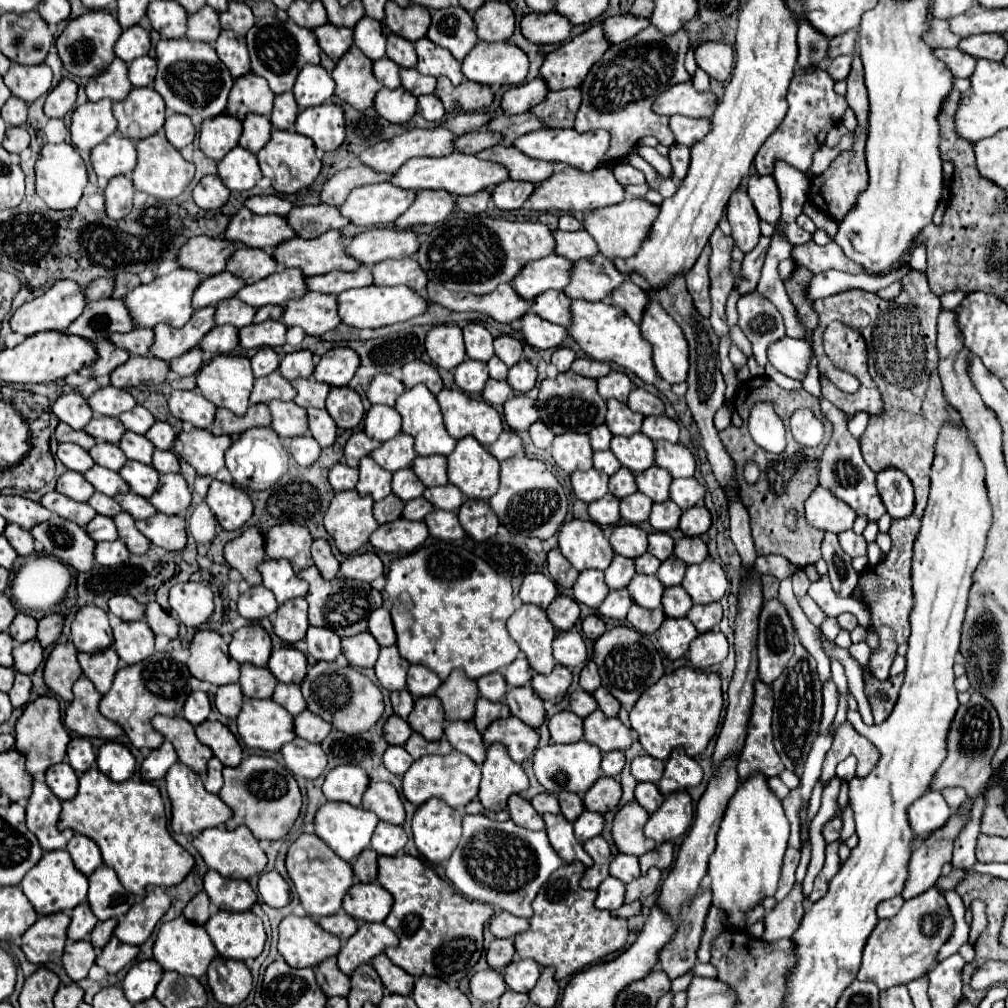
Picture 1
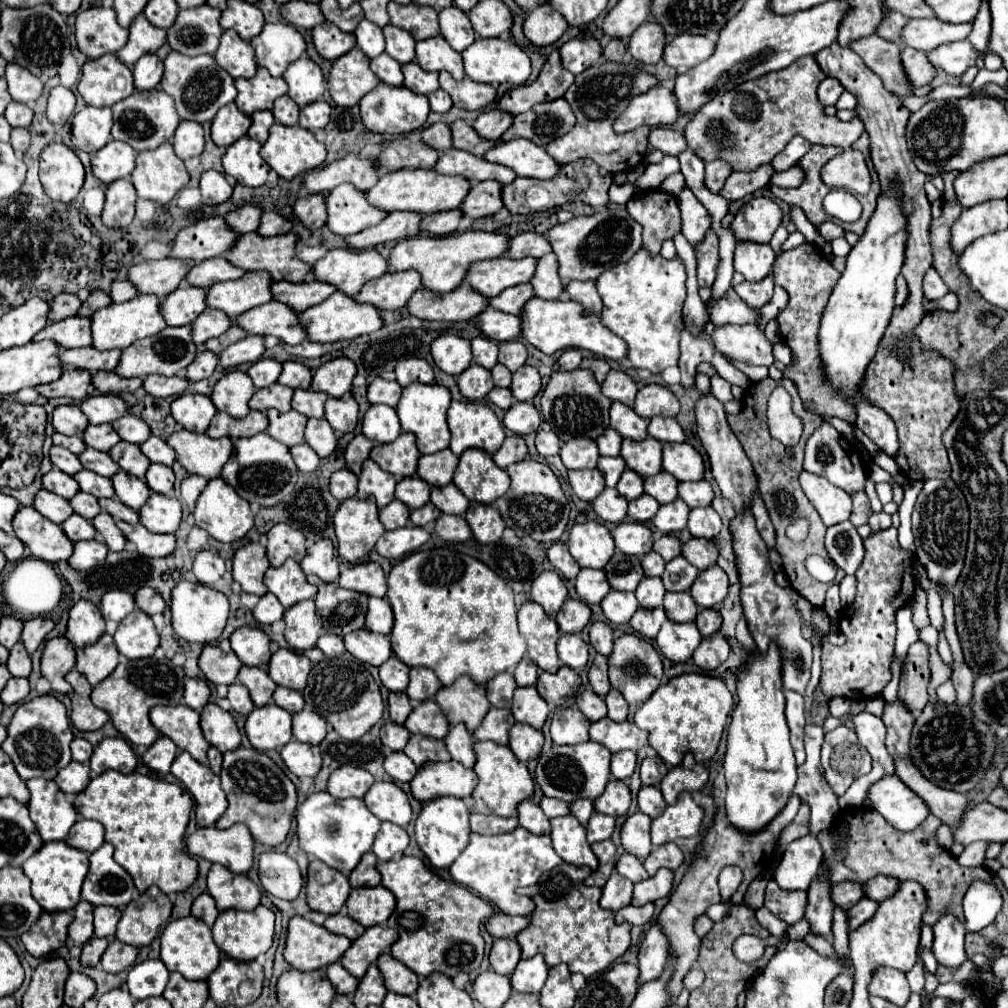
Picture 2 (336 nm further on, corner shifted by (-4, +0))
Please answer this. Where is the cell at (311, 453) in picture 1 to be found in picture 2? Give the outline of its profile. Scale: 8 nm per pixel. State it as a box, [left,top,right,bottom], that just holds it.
[291,443,319,473]

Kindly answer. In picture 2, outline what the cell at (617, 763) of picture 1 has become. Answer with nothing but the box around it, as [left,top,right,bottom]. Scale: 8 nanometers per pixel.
[611,751,635,779]

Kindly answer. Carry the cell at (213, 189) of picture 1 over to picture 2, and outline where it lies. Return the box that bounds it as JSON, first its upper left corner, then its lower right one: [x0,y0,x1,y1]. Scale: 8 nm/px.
[199,171,233,205]

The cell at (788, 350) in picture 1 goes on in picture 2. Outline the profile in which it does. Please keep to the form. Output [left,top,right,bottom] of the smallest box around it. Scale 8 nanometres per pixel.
[711,325,775,367]

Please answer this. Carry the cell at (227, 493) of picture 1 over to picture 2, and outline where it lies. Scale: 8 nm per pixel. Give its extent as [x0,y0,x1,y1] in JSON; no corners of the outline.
[193,477,253,543]

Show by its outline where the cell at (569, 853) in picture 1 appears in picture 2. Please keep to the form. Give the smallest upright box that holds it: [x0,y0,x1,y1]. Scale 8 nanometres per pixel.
[551,815,597,871]

